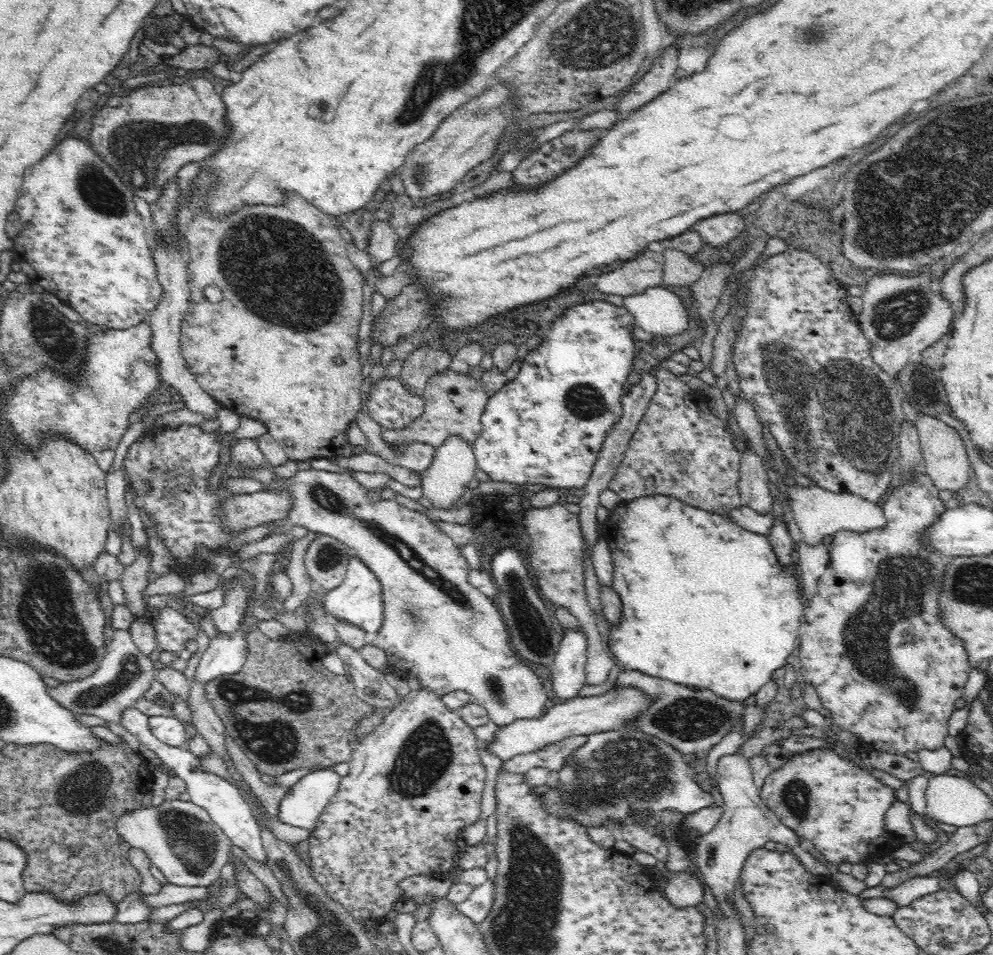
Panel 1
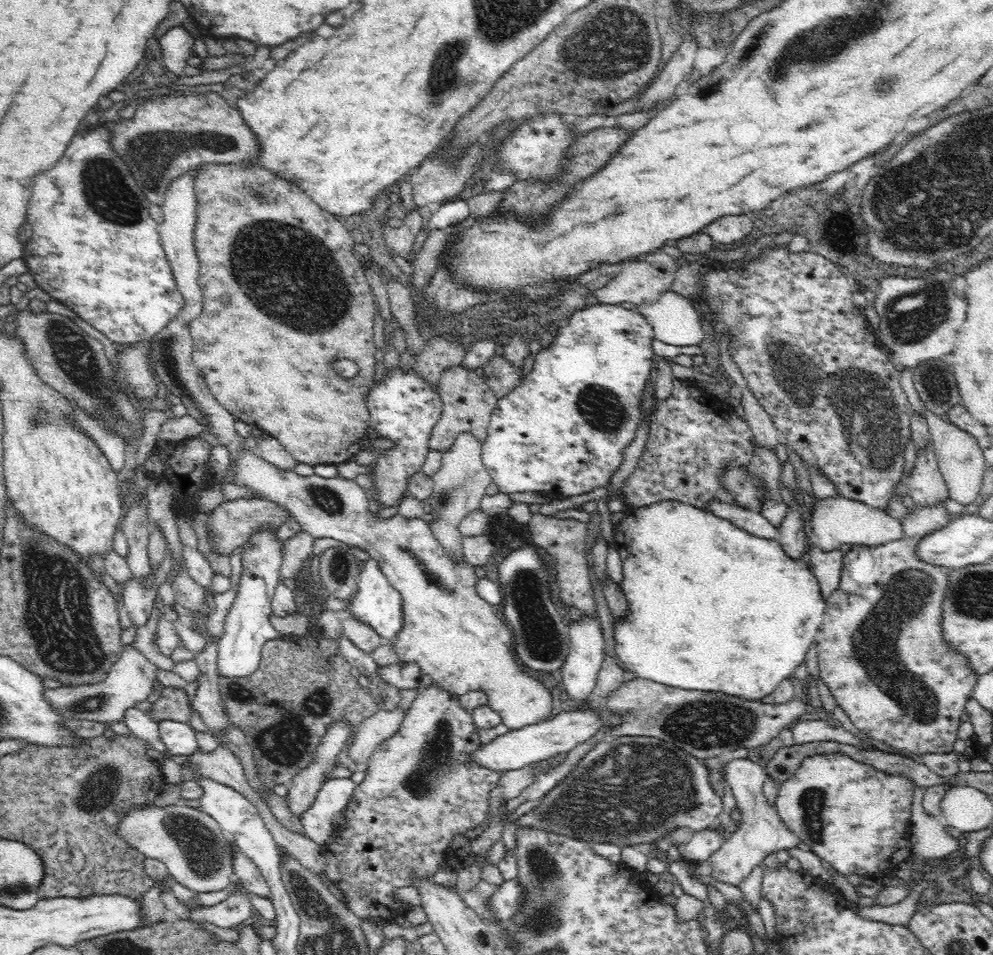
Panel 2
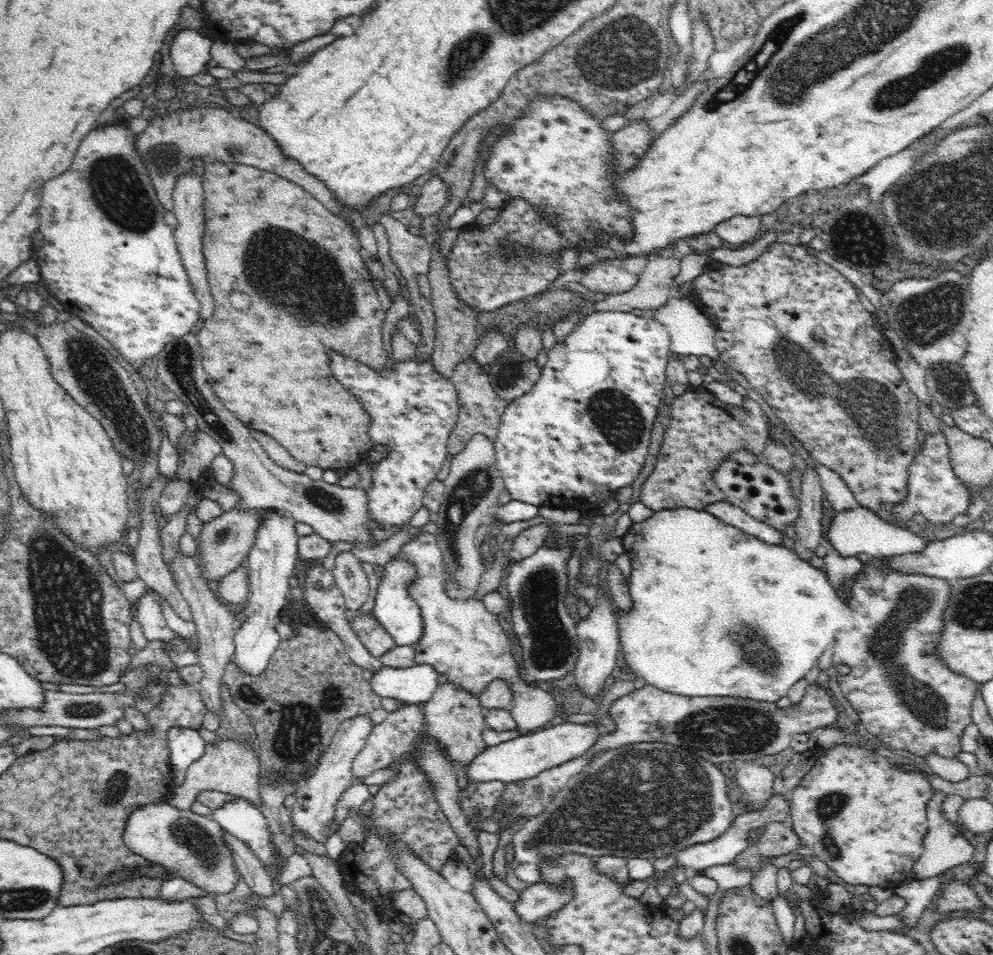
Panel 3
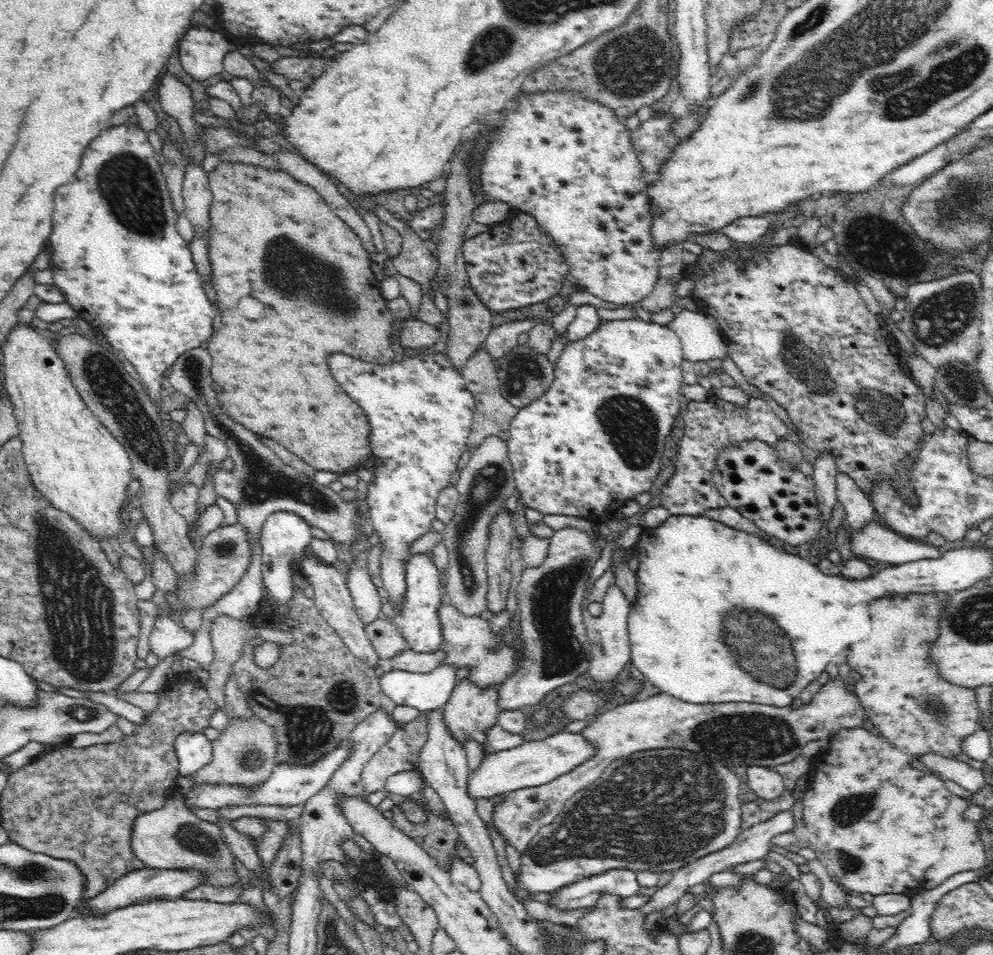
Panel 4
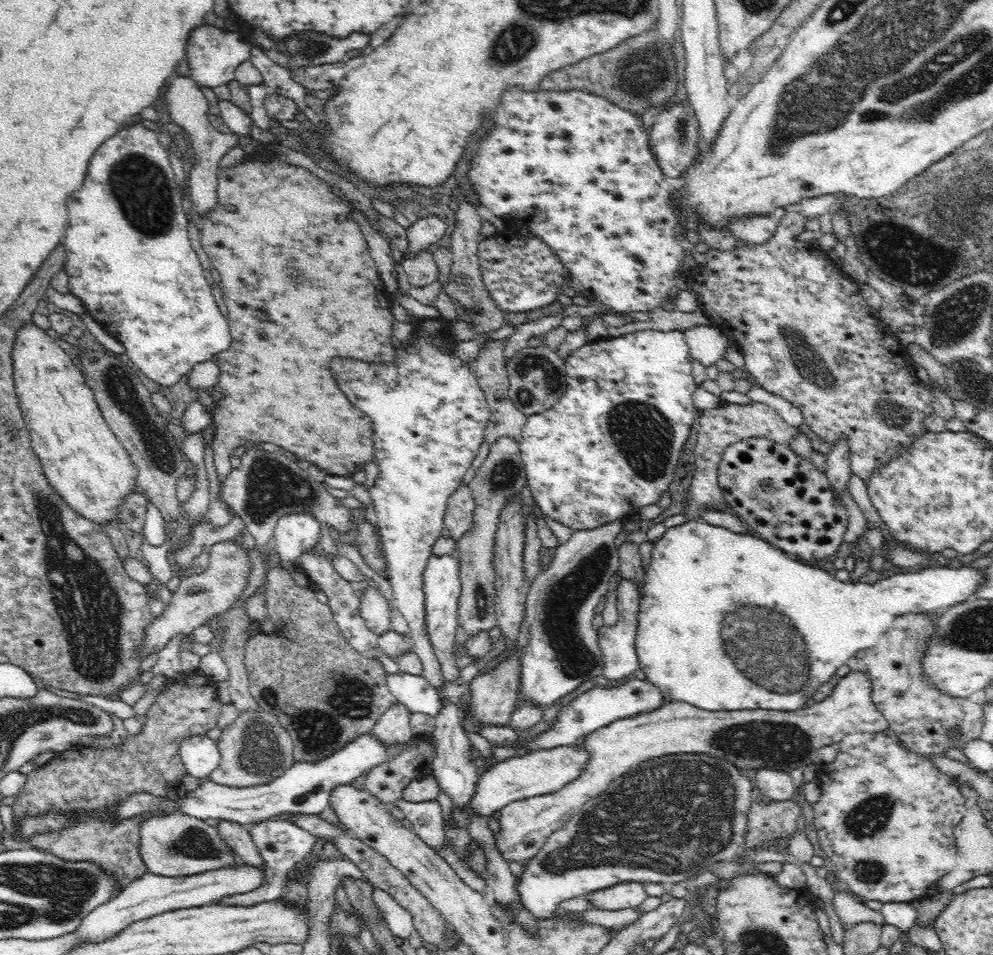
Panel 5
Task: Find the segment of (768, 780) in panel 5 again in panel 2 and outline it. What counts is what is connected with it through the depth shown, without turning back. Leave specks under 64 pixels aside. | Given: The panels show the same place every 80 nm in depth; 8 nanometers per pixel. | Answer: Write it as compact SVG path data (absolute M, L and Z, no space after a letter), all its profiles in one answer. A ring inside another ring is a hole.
M736 759L727 764L725 777L728 786L733 790L738 801L740 814L732 815L733 824L738 828L736 832L728 832L728 844L709 860L709 870L714 880L737 886L752 874L756 866L760 866L770 854L786 853L796 848L801 842L788 826L782 821L777 810L768 804L764 797L763 786L768 776L765 767L758 765L750 759Z

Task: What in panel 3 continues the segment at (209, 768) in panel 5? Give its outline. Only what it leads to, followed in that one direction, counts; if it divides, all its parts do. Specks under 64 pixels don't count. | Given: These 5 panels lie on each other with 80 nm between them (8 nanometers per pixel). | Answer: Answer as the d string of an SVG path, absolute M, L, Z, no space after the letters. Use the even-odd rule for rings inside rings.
M175 727L167 735L171 750L172 786L175 787L183 782L187 768L205 753L208 744L194 729Z

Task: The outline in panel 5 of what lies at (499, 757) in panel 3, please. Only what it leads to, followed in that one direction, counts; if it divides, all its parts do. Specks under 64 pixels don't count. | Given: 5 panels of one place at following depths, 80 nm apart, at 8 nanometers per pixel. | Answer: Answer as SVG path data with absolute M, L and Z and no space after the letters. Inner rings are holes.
M558 747L547 751L536 751L525 757L508 759L483 775L479 775L475 795L472 797L468 810L456 810L450 820L452 830L468 832L472 830L472 824L476 820L494 820L495 813L502 814L504 807L514 801L525 801L532 797L547 795L559 791L565 784L576 780L580 776L582 768L588 762L588 753L577 747Z

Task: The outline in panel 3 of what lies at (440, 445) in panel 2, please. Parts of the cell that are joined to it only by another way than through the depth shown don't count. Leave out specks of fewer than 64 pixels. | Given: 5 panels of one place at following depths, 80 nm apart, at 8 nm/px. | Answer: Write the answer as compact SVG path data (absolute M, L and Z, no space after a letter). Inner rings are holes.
M472 357L468 358L463 364L460 363L454 376L449 378L450 381L455 382L455 387L460 394L460 401L462 401L462 407L464 407L460 410L462 418L459 418L456 423L449 440L449 451L455 455L464 450L466 443L476 433L485 434L488 438L494 440L498 436L497 428L502 423L502 416L504 416L506 408L511 403L504 402L502 398L498 397L497 392L491 386L488 367L480 365Z

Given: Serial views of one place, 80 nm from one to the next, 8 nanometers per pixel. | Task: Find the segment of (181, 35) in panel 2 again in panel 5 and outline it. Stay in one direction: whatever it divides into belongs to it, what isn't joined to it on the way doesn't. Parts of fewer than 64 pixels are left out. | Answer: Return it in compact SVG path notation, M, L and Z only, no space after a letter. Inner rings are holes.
M200 26L196 28L196 32L190 34L188 42L187 63L190 67L188 76L202 87L228 86L236 81L236 69L242 63L252 63L251 52L254 45L249 33L234 32L214 26Z

